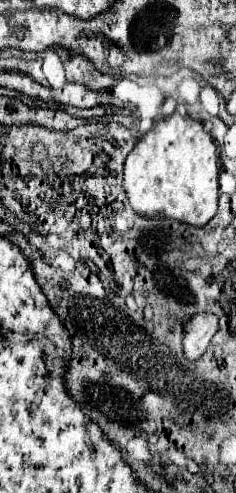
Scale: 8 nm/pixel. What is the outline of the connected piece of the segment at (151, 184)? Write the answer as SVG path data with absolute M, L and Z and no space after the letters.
M172 113L168 119L154 125L144 137L140 137L130 155L126 157L124 191L132 209L146 219L164 217L192 227L204 227L214 217L218 207L218 173L218 149L214 145L214 139L204 131L202 123L194 121L188 115Z

